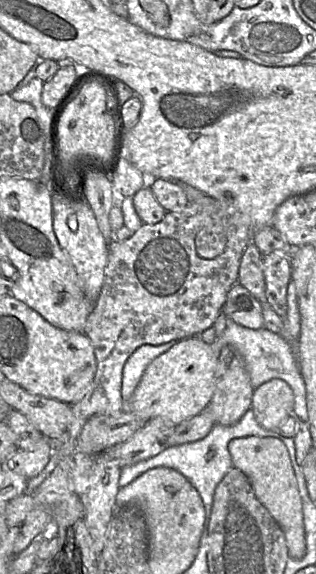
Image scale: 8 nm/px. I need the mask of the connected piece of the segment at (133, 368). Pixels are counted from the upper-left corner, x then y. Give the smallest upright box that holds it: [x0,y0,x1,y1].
[121,341,176,404]

